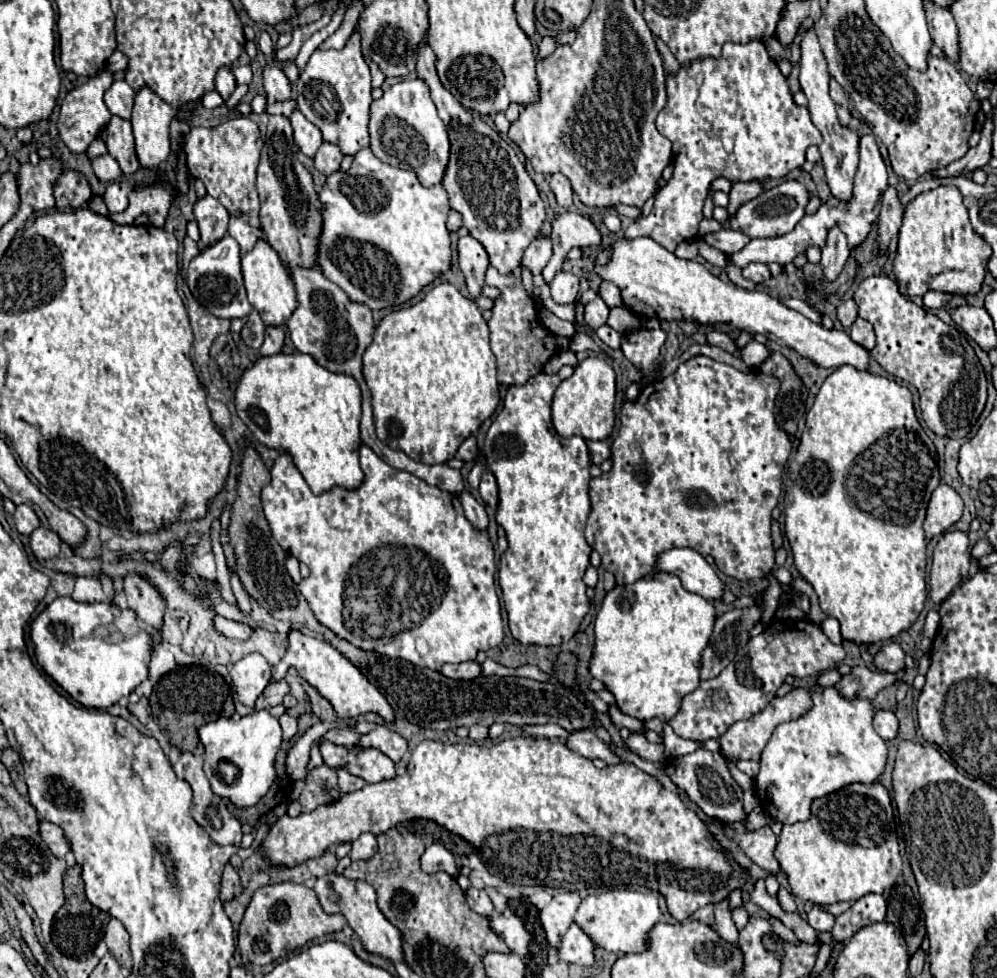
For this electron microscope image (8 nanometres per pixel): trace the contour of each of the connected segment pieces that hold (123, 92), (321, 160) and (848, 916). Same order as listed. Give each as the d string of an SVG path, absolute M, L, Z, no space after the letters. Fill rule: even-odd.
M114 81L110 89L104 93L104 103L110 109L110 113L122 119L130 119L134 105L134 91L126 81Z
M322 143L314 155L314 167L324 175L332 175L334 171L338 171L340 161L342 161L342 153L332 143Z
M868 893L860 897L856 903L852 903L852 907L846 913L836 917L836 925L832 929L834 943L848 941L856 931L872 923L884 921L884 917L886 917L886 901L882 895Z

